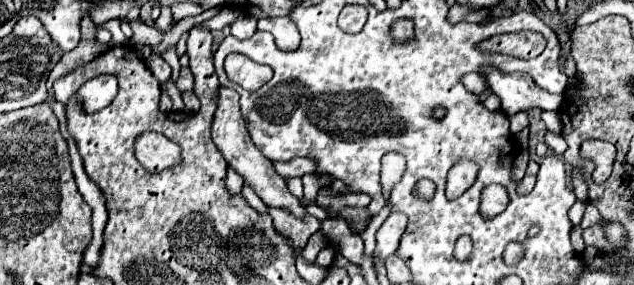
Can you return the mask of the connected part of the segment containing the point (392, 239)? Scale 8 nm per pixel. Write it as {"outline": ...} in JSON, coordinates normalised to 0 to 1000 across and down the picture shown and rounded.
{"outline":[[[620,740],[610,775],[601,789],[601,804],[595,811],[595,874],[591,874],[591,895],[598,902],[610,902],[614,888],[620,888],[626,867],[629,867],[629,839],[642,796],[642,754],[639,747],[629,747],[629,740]]]}

